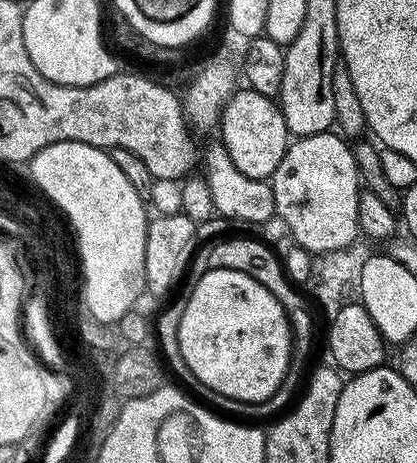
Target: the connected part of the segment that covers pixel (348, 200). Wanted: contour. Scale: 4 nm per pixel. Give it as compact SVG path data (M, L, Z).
M326 132L312 134L306 138L294 137L290 141L279 168L275 168L271 179L275 196L276 217L285 221L293 238L310 255L327 253L329 250L344 250L352 247L359 238L359 196L363 189L361 173L357 171L357 161L353 146L340 133Z

